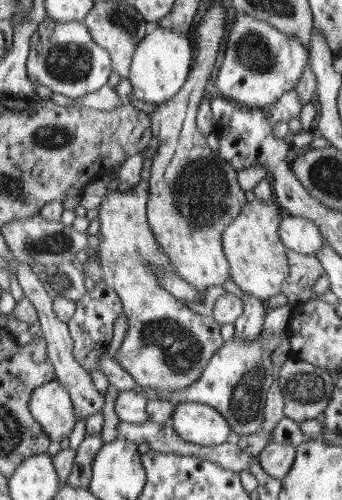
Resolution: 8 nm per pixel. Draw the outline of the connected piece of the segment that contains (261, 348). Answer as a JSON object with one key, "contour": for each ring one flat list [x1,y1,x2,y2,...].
{"contour":[[290,303,281,307,274,307,270,310,265,316,264,330,262,330,260,336,258,336,256,340,252,340,252,342,246,342,246,340,242,340,242,338,238,338,238,340,232,338,232,340,228,340,228,342,223,342,223,346,219,350,216,350,214,356,210,358,208,366,202,371,202,376,200,376,194,384,190,384,186,390,174,390,174,392,170,392,170,390,164,392,164,390,162,390,160,394,158,394,158,392,152,392,152,390,142,390,142,388,134,382,132,376,116,361,112,360,108,353,98,359,98,368,100,368,100,371,110,380,110,385,116,387,119,392,135,391,136,393,142,393,144,396,147,396,148,400,156,399,162,402,172,401,175,403,193,401,212,406,213,409,219,410,220,414,224,415,224,418,227,418,228,424,230,424,233,430,231,441,237,441,241,436,258,432,264,422,264,405,267,400,266,396,268,390,270,389,270,385,272,385,272,372,274,369,272,353,280,346,280,343,289,339,288,324,290,323,290,310]]}

